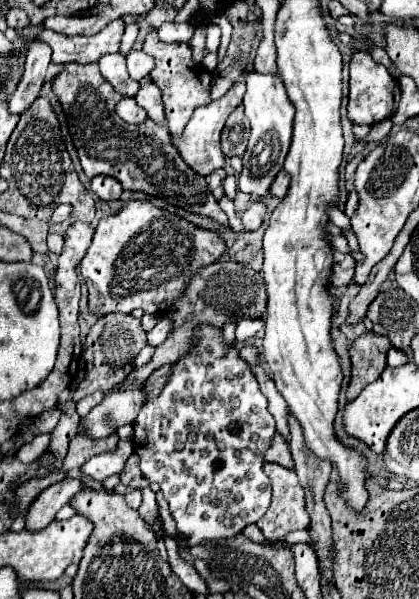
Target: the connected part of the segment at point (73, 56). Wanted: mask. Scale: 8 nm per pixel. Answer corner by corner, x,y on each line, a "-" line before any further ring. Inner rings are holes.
122,20
110,22
94,36
62,36
58,32
42,30
36,34
36,40
44,40
52,48
54,64
92,64
98,62
104,54
116,54
122,38

